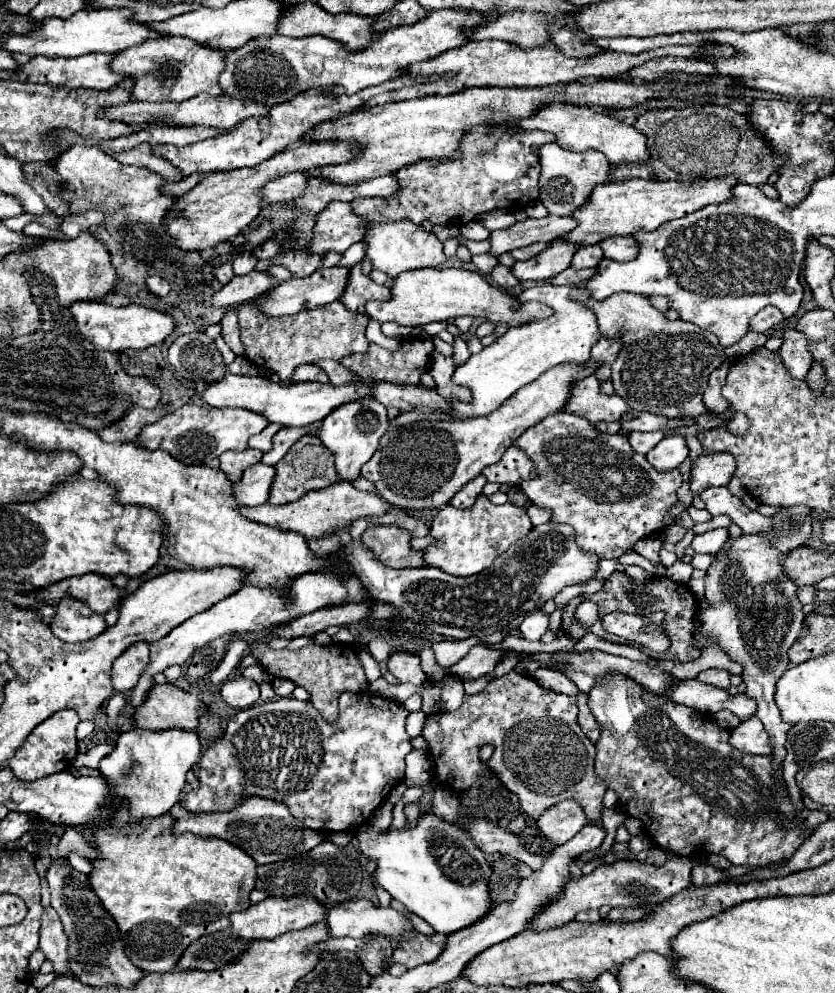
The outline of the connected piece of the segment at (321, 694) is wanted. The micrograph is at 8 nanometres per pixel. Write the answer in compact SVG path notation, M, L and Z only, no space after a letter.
M266 643L258 645L252 651L254 657L258 657L258 661L262 663L264 671L272 677L280 677L280 679L290 679L292 683L304 687L310 695L312 695L312 703L314 707L322 713L322 717L326 721L336 721L336 709L338 709L338 697L344 691L360 691L360 683L366 681L362 665L358 663L356 651L354 657L350 657L352 653L344 651L342 645L328 645L328 647L302 647L300 651L272 651Z

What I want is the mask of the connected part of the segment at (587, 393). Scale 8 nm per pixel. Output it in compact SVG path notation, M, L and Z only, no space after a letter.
M594 375L582 379L574 385L572 397L564 411L584 415L592 425L598 421L628 421L632 417L632 409L628 403L618 395L604 395L600 393L598 379Z

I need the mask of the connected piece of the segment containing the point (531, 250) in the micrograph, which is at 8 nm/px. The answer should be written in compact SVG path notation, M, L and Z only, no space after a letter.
M534 243L530 247L522 247L522 249L514 249L510 251L510 255L516 259L516 261L528 261L532 257L536 257L538 253L542 253L546 249L546 243Z

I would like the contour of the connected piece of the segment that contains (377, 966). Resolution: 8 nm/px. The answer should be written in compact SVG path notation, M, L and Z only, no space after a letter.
M366 935L366 943L358 957L364 965L364 969L370 973L370 975L378 975L378 973L384 973L382 969L382 963L386 961L386 957L390 957L392 953L392 943L390 939L382 937L382 935Z

